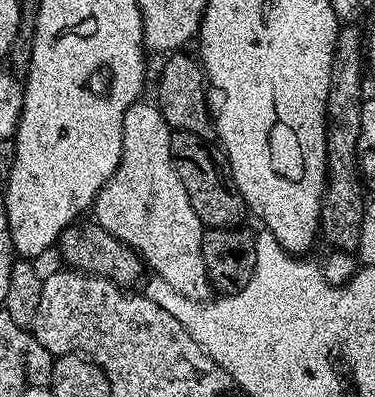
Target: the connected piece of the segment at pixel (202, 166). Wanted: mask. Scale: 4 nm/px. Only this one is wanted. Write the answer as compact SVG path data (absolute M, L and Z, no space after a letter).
M177 130L171 136L171 162L175 165L177 176L193 204L193 212L202 220L204 227L238 227L248 208L243 203L241 192L231 175L226 157L214 141L197 136L188 130Z

